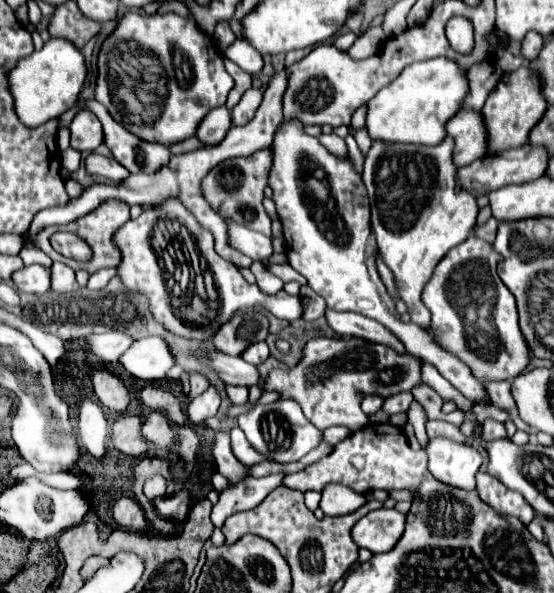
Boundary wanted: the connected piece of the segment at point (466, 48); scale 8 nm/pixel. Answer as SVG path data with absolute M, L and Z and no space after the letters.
M453 16L447 24L447 40L451 48L459 54L469 54L473 50L473 24L465 16Z

